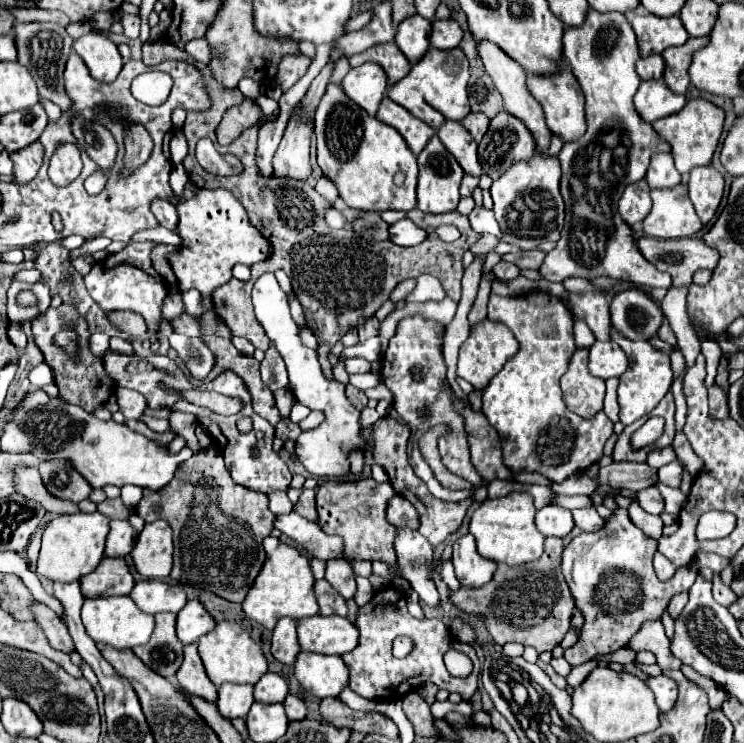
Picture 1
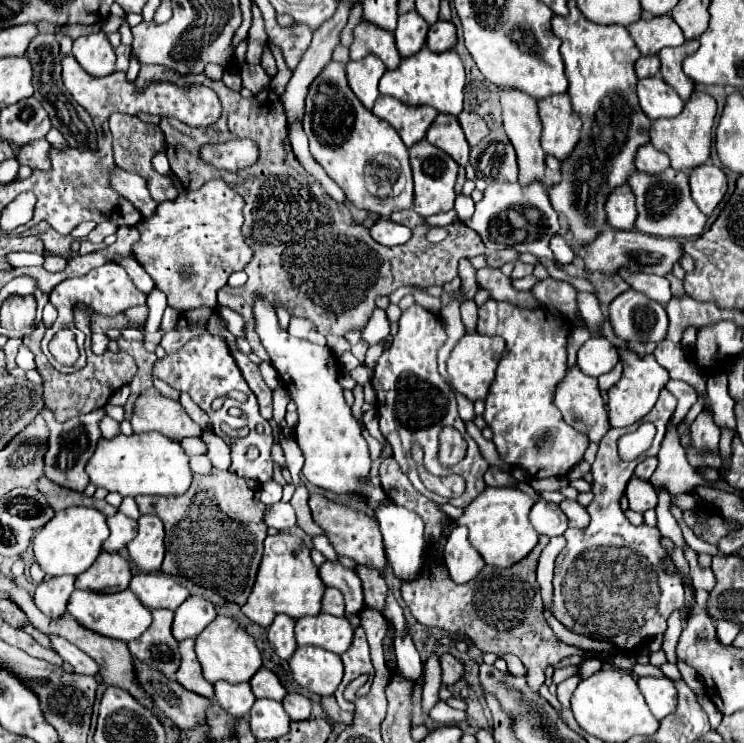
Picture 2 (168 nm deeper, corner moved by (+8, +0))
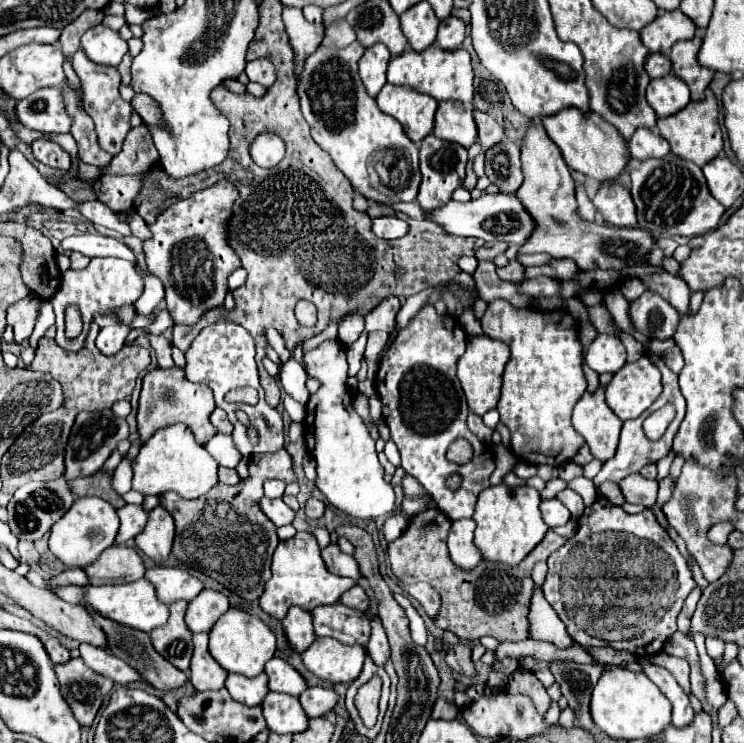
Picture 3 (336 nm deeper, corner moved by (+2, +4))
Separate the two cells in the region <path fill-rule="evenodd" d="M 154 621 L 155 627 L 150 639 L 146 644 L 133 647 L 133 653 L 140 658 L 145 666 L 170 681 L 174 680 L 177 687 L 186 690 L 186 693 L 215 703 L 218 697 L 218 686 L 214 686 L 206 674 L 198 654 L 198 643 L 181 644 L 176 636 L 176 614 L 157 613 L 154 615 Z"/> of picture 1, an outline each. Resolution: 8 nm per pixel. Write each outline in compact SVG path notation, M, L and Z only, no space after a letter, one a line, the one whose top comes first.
M157 613L154 621L150 639L146 644L133 647L133 653L145 666L173 681L184 659L184 644L176 636L176 614Z
M198 643L184 645L184 659L175 674L177 687L186 693L204 698L209 702L216 702L218 686L209 680L203 662L198 654Z

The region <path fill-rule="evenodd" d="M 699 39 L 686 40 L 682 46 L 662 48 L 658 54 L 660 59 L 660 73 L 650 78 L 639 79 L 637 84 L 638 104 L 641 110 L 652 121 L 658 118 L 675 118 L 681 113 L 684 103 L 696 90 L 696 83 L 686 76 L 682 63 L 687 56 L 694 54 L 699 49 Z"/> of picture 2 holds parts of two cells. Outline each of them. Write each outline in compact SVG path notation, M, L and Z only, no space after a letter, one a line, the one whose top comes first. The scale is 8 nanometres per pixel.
M690 39L686 40L682 46L662 48L658 54L663 80L676 90L684 103L689 101L689 97L696 90L696 83L686 76L682 63L687 56L699 49L699 45L699 39Z
M660 73L639 79L637 94L641 110L652 121L658 118L675 118L684 107L684 100L663 80Z

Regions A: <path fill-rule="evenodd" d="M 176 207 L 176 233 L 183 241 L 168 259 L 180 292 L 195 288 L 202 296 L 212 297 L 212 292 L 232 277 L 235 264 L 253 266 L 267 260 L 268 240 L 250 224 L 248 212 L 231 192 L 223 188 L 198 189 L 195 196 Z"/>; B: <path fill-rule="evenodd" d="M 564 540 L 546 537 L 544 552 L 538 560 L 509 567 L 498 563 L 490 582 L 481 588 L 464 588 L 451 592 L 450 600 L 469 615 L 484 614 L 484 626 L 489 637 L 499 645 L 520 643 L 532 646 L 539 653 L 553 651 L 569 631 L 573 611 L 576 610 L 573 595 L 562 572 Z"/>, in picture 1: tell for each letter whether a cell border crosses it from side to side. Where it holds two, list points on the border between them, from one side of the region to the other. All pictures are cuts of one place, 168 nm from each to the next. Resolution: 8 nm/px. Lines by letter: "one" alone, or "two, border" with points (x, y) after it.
A: one
B: one

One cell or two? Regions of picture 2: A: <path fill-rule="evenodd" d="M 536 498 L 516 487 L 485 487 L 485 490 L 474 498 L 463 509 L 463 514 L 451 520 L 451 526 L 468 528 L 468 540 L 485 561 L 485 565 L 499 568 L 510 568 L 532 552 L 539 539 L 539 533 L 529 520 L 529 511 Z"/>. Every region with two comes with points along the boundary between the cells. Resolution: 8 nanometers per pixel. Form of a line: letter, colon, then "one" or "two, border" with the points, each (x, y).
A: one

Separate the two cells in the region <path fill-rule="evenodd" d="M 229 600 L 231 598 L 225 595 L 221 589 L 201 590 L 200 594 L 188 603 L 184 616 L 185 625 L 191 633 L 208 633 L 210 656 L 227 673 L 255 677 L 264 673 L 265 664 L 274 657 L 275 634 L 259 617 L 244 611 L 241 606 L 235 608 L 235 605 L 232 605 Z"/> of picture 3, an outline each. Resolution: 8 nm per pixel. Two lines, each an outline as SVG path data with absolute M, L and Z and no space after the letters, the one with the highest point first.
M221 589L201 590L200 594L188 603L184 616L185 625L191 633L208 633L219 617L232 606L229 600L231 598Z
M230 606L208 632L208 638L210 656L217 664L227 673L242 674L245 677L255 677L264 673L265 664L274 657L276 651L275 634L259 617L244 611L241 606Z

